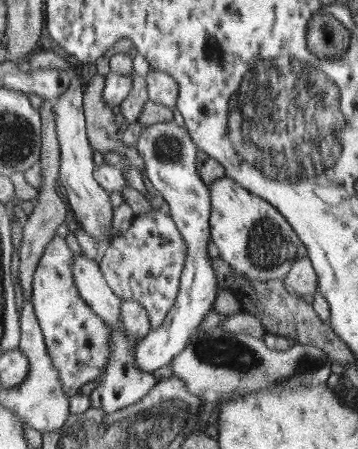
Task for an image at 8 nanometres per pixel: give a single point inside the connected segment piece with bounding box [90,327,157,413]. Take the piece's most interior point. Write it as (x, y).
(122, 383)

